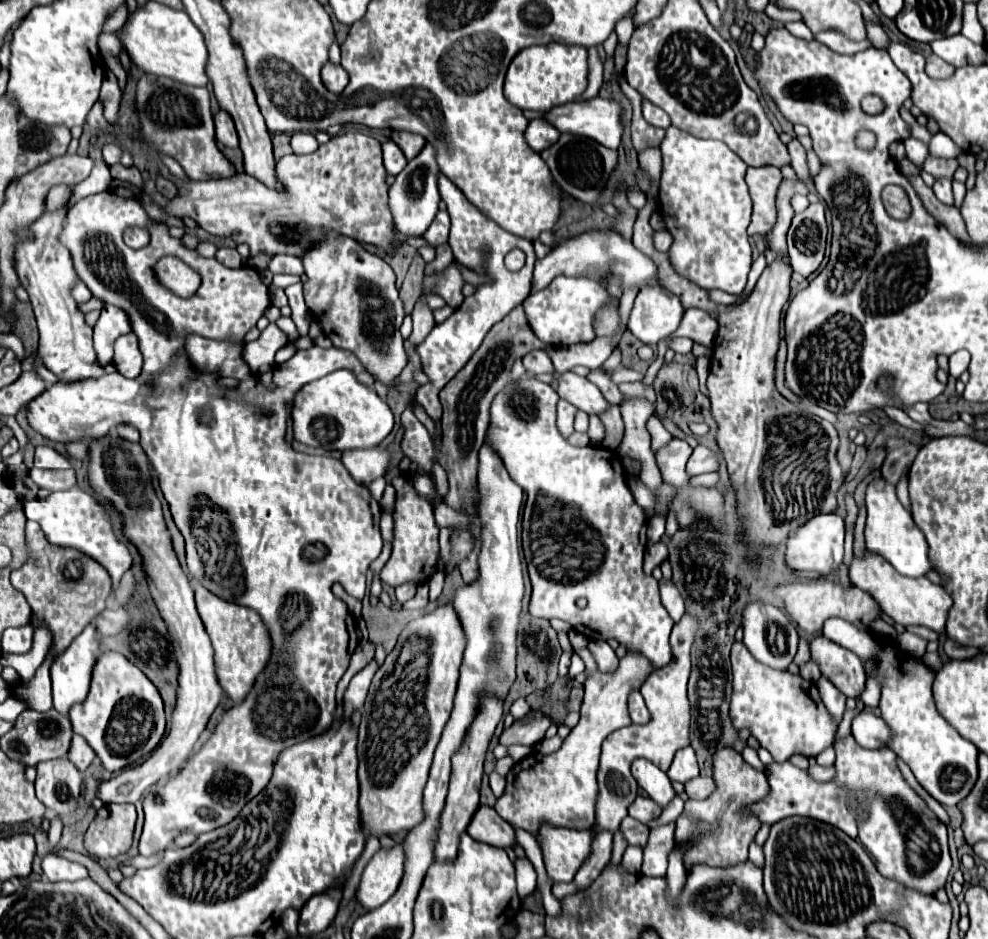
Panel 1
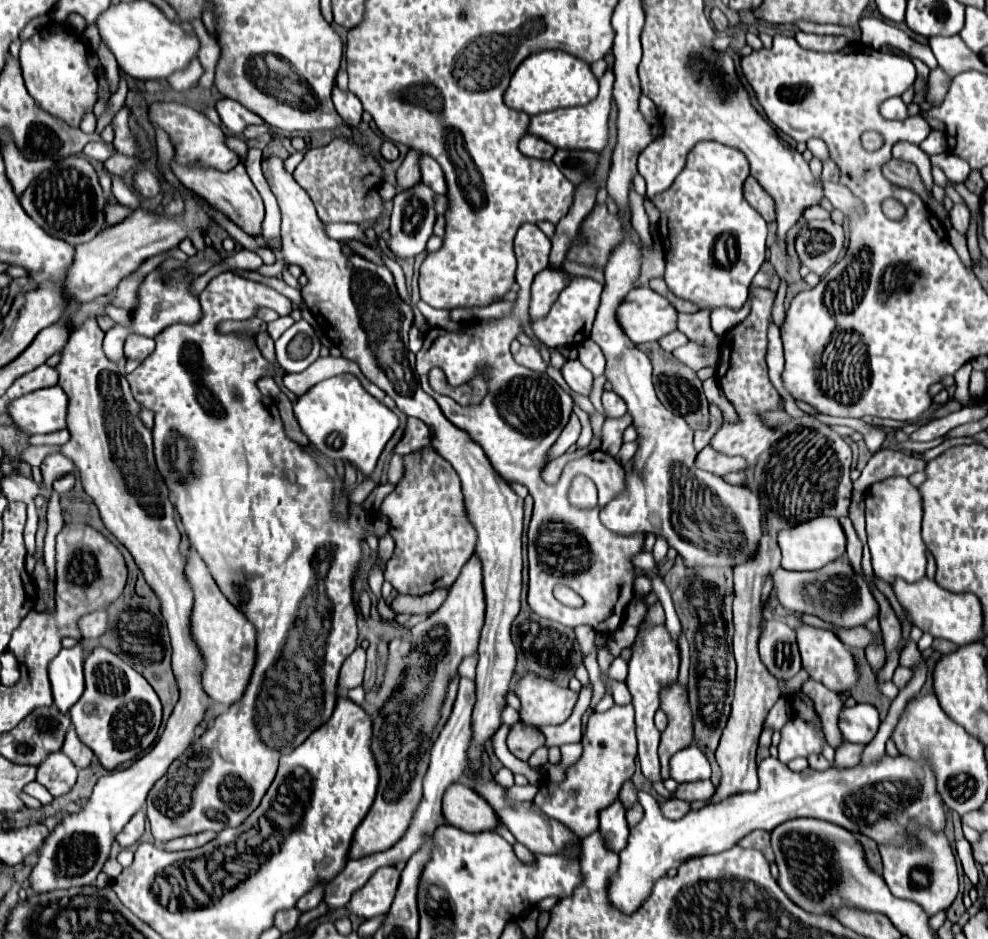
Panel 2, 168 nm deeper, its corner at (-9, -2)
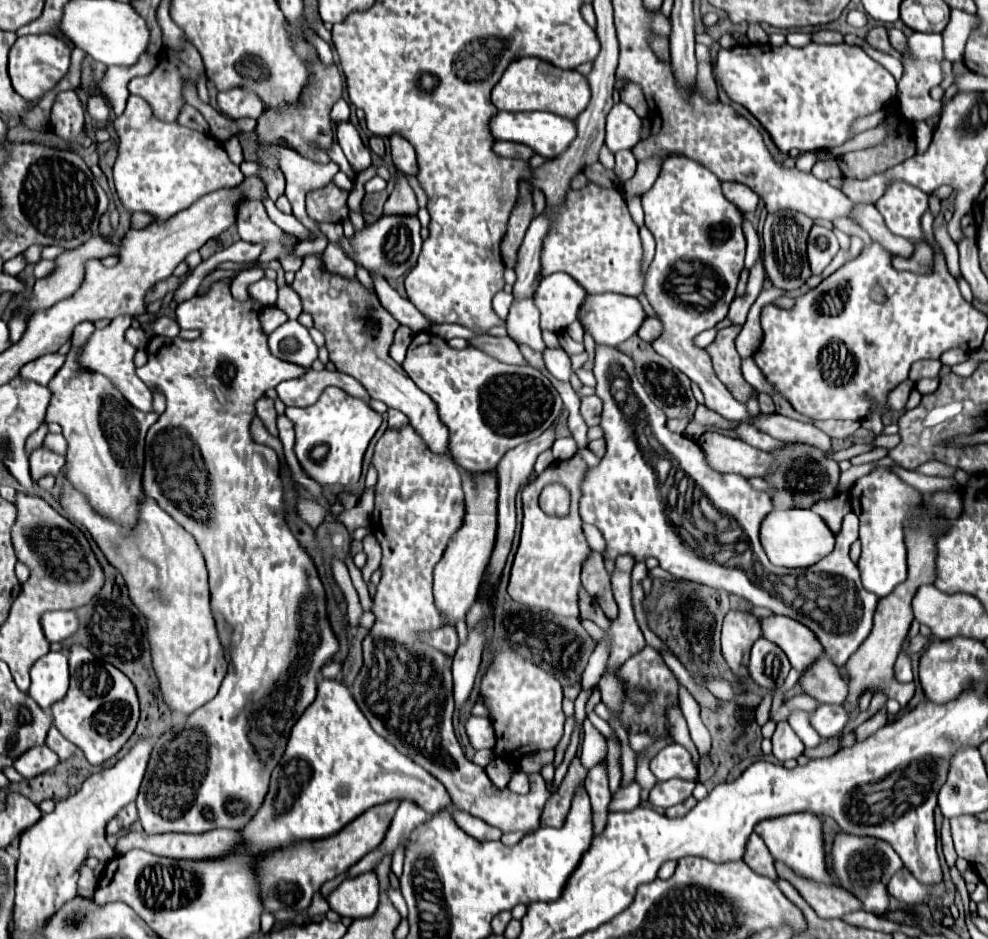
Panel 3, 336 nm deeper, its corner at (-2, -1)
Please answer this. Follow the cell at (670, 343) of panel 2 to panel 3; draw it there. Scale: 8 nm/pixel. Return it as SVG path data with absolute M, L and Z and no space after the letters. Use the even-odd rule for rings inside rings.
M647 317L647 319L645 319L645 323L641 325L641 329L639 329L639 333L637 333L637 335L639 335L643 341L653 343L657 337L661 337L661 331L663 331L661 321L659 321L659 319L655 319L655 317Z

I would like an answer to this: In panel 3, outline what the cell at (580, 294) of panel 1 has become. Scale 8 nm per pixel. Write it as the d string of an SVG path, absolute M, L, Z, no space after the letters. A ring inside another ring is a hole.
M553 273L545 277L535 291L535 303L541 311L541 329L563 333L577 319L585 297L585 289L571 279L571 275Z

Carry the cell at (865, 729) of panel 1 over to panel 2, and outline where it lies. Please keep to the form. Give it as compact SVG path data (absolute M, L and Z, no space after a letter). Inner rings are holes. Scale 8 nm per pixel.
M856 704L852 708L842 708L838 718L838 728L848 742L870 742L880 726L878 710L870 704Z

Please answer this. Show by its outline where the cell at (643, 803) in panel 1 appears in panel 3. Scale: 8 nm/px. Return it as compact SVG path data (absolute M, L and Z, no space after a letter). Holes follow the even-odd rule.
M689 797L689 799L685 799L683 803L665 809L665 815L667 815L667 817L683 817L683 815L687 815L687 813L695 807L695 803L697 803L695 797Z

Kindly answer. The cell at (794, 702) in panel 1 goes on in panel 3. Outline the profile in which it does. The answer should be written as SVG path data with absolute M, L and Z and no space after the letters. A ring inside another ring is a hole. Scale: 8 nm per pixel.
M779 721L773 733L773 755L783 763L787 759L797 759L803 753L803 743L787 721Z

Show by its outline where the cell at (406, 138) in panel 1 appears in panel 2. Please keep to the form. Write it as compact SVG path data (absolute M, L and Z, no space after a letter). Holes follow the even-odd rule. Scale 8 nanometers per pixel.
M410 150L410 152L406 154L402 166L398 168L396 180L398 180L400 190L410 190L410 188L414 188L414 186L420 182L420 166L418 166L418 158L420 158L420 152Z

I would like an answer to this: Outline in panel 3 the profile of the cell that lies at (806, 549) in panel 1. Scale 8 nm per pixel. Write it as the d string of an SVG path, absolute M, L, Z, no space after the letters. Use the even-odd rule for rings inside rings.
M811 509L771 511L761 523L761 543L773 565L779 567L811 567L835 547L835 535L825 521Z

